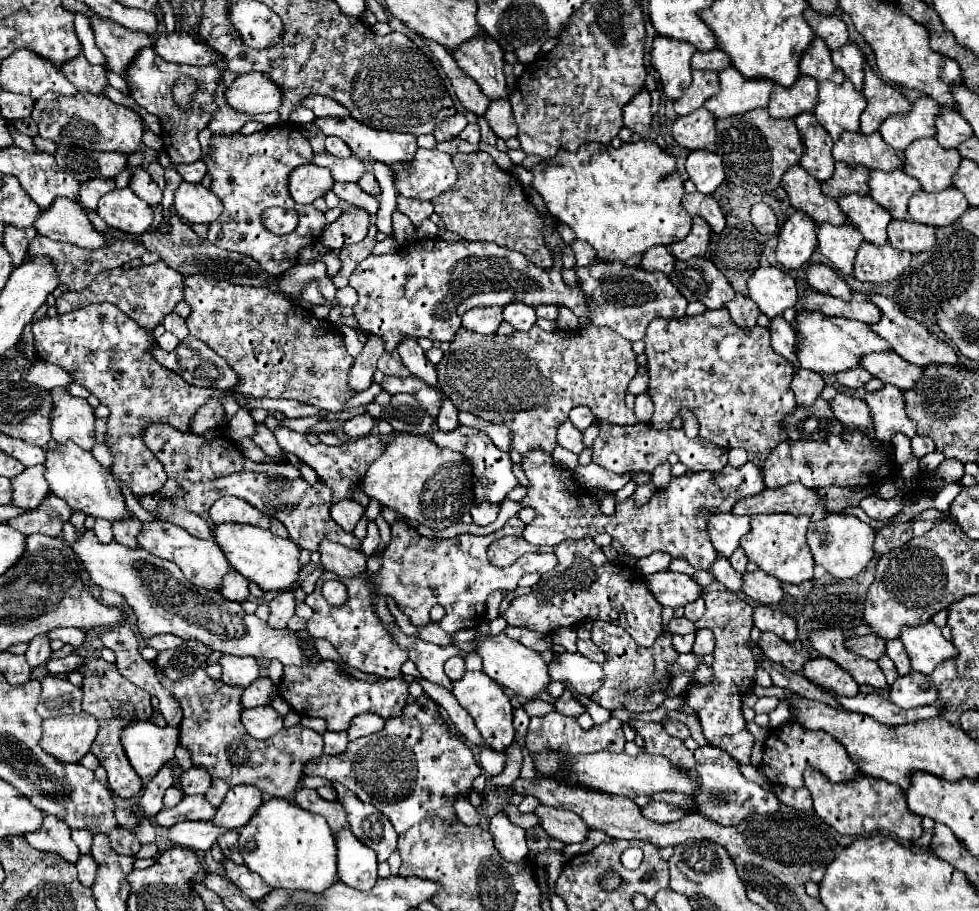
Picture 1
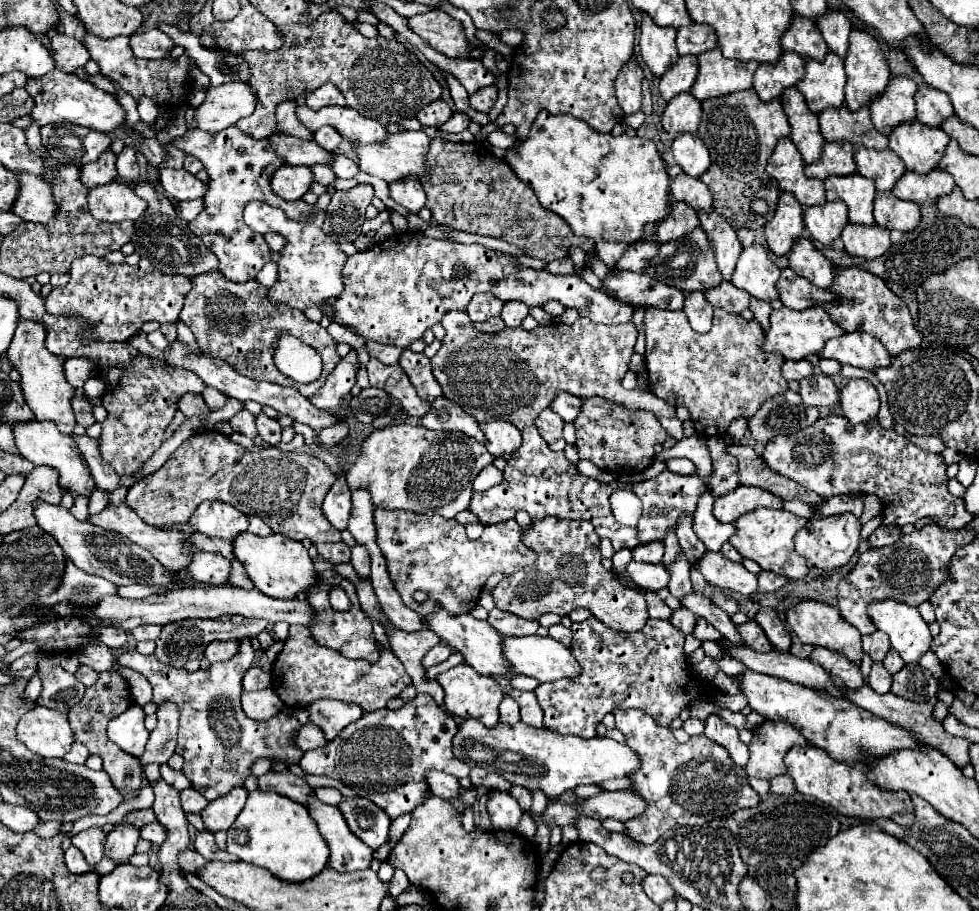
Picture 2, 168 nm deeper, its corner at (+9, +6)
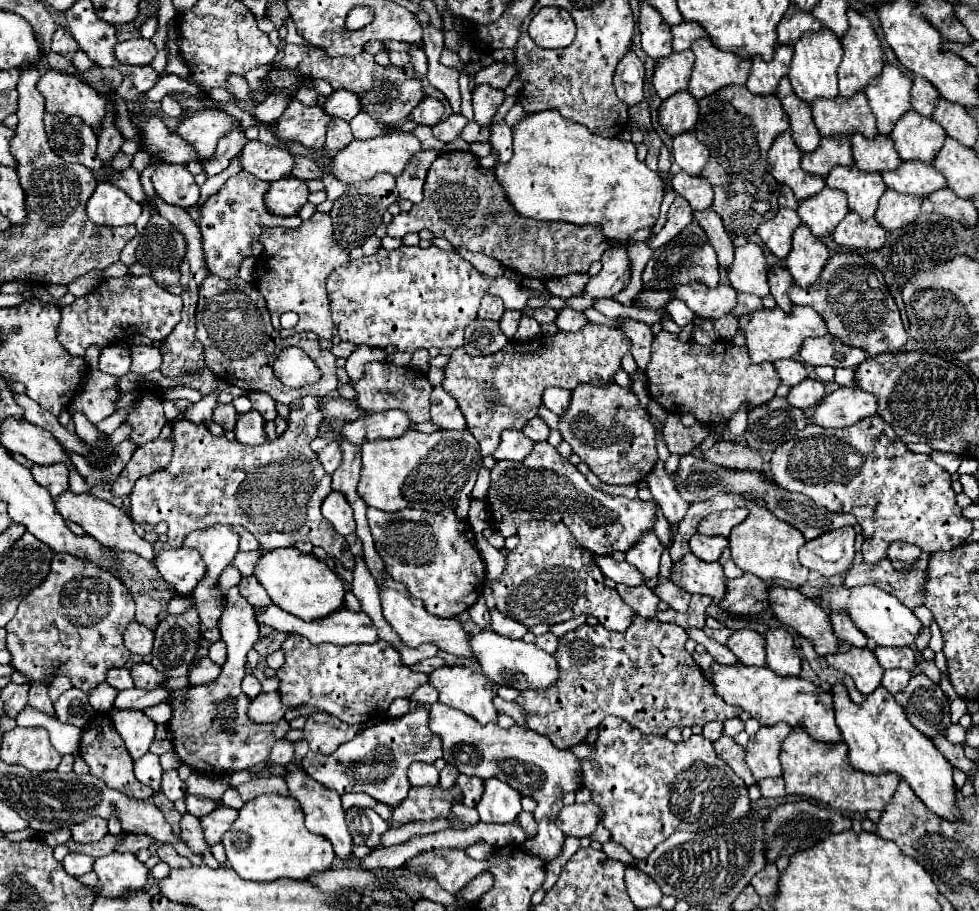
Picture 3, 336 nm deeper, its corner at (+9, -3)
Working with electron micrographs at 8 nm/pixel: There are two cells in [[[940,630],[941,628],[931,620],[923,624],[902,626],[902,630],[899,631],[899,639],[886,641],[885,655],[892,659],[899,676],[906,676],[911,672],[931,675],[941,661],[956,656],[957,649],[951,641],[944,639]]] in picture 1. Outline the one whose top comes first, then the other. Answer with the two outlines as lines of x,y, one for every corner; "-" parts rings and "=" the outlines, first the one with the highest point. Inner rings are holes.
932,620
902,626
899,638
910,660
911,672
931,675
941,661
956,656
957,649
944,639
940,630
=
900,638
886,641
886,647
885,655
888,655
894,662
898,675
906,676
911,673
910,660

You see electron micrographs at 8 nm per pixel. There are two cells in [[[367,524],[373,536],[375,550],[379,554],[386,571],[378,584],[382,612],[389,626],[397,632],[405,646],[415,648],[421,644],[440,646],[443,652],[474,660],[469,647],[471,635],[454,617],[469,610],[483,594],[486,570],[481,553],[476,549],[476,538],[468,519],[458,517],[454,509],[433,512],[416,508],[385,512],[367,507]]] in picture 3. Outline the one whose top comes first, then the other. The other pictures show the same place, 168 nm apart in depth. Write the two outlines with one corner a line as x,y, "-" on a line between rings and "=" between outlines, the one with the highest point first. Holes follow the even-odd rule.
367,507
367,524
373,536
375,550
379,554
387,573
402,585
410,595
424,602
429,614
441,618
454,618
460,612
469,610
483,594
486,570
481,553
476,549
476,538
468,519
458,517
454,509
433,512
416,508
385,512
=
387,571
384,572
381,582
378,584
378,592
385,620
397,632
405,646
415,648
421,644
434,644
440,646
440,650
443,652
474,660
472,649
469,647
472,634
466,632
463,625
454,618
441,618
429,614
424,602
410,595
406,586
393,580

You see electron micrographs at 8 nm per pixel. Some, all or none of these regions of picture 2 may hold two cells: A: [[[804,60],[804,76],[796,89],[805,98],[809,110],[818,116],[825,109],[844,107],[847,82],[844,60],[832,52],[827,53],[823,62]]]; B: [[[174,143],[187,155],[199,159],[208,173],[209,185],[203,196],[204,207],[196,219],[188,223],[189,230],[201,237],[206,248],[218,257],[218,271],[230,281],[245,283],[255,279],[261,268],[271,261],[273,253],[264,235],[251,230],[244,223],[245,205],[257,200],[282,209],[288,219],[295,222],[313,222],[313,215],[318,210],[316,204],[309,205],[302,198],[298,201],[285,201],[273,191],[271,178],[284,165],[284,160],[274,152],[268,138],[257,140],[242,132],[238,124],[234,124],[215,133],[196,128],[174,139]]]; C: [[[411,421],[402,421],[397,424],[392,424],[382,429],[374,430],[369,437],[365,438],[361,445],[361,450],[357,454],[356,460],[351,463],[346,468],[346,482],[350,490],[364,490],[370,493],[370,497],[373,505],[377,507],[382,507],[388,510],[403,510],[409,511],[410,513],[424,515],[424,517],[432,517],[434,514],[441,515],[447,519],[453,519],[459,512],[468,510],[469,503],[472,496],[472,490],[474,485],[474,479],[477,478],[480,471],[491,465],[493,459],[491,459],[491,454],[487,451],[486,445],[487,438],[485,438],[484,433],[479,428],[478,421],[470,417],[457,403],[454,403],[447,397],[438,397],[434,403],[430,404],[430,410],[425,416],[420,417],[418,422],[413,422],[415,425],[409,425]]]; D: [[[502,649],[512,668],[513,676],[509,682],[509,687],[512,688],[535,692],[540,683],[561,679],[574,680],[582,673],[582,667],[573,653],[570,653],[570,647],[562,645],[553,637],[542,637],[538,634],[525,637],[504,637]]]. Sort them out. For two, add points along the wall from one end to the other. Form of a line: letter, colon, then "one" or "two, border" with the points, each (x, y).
A: one
B: one
C: two, border (418, 421), (423, 427), (431, 430), (460, 431), (479, 441), (483, 446)
D: two, border (513, 674), (531, 676), (540, 682)

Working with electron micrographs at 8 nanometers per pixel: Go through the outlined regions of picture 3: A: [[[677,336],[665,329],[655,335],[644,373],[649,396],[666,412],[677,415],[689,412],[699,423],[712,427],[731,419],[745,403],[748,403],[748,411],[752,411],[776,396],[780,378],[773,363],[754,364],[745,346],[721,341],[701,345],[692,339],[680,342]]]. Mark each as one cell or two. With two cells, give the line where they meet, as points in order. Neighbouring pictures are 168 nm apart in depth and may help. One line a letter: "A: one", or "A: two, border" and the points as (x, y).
A: one

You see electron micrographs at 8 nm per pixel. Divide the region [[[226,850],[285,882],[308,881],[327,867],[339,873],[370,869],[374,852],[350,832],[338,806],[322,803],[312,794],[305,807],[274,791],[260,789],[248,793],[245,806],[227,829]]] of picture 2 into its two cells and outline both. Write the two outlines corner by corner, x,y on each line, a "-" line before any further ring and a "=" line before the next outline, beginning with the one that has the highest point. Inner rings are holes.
260,789
248,793
245,806
237,814
233,825
227,829
226,850
244,863
267,869
277,879
285,882
302,882
316,877
322,869
327,868
330,854
329,846
319,833
313,817
309,815
308,807
298,801
292,801
289,797
278,795
274,791
260,791
=
312,794
308,811
317,824
319,833
325,838
326,845
329,846
328,868
339,873
370,869
374,851
350,832
338,806
322,803

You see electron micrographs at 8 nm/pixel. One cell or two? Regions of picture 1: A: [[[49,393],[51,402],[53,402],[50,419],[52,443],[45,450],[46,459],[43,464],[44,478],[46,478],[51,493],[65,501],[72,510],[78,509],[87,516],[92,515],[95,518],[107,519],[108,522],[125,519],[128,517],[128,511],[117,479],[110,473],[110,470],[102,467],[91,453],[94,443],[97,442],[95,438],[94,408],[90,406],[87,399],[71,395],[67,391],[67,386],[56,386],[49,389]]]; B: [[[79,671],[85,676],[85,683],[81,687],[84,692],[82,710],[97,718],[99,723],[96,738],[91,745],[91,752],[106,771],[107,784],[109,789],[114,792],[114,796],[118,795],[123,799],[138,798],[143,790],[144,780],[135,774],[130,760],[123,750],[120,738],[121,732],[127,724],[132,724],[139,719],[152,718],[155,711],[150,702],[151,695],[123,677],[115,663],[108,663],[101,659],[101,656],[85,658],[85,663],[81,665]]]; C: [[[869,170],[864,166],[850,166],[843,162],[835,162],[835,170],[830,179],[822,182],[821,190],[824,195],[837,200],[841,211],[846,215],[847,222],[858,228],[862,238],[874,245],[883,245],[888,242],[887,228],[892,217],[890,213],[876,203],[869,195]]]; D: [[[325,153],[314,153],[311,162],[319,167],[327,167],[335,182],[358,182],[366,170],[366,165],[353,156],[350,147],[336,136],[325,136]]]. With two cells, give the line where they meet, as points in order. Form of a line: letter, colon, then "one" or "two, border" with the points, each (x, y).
A: two, border (52, 442), (63, 443), (71, 440), (90, 452)
B: one
C: two, border (868, 195), (852, 192), (842, 195), (837, 200)
D: two, border (326, 152), (334, 156), (352, 156)

